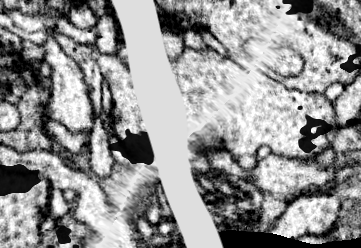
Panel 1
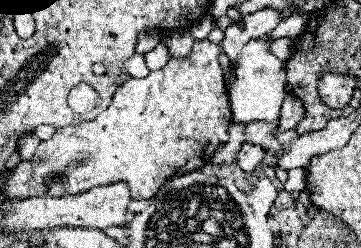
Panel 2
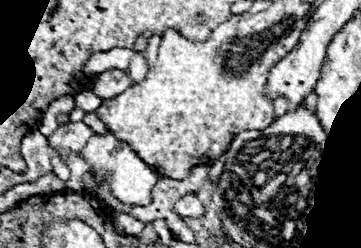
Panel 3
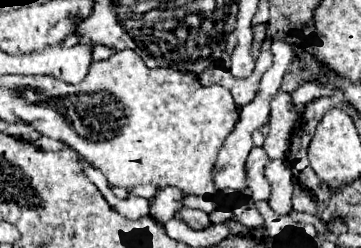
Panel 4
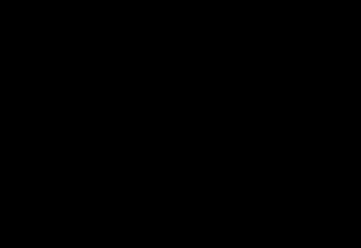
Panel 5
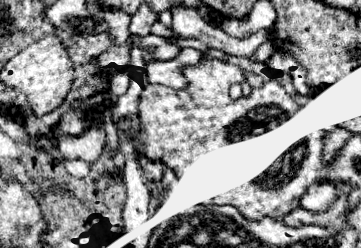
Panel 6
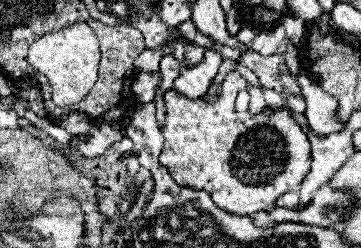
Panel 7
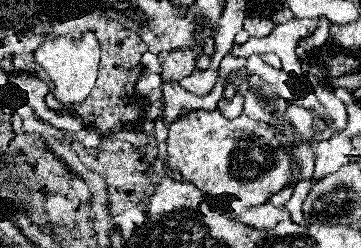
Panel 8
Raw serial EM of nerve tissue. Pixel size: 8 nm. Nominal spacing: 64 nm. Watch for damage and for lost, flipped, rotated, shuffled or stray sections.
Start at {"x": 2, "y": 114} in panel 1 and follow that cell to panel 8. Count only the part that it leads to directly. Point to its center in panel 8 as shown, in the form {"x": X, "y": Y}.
{"x": 73, "y": 66}

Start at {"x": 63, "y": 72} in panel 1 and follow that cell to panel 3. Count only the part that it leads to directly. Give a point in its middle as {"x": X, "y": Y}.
{"x": 133, "y": 181}

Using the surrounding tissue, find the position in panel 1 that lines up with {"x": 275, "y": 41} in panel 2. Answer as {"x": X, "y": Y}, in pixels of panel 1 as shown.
{"x": 55, "y": 61}

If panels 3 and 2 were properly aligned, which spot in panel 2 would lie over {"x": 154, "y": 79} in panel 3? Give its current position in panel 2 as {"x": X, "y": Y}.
{"x": 149, "y": 81}

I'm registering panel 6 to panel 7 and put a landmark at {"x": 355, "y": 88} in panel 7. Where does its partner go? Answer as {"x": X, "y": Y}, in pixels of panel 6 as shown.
{"x": 336, "y": 49}

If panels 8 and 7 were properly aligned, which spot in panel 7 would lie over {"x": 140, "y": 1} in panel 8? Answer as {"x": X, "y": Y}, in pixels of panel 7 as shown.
{"x": 142, "y": 2}

